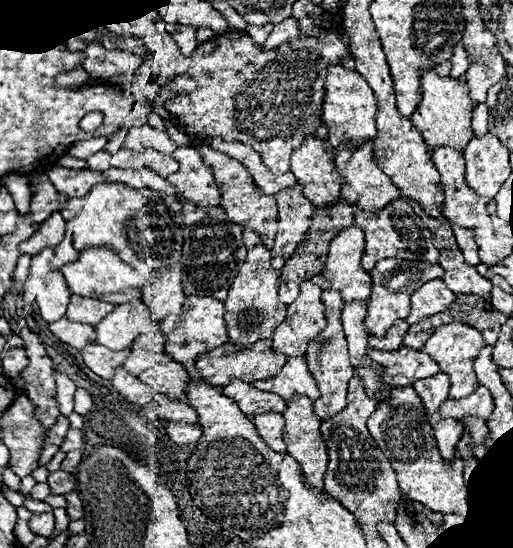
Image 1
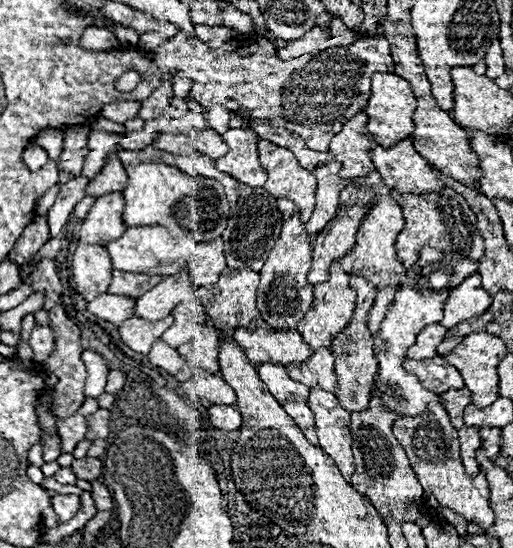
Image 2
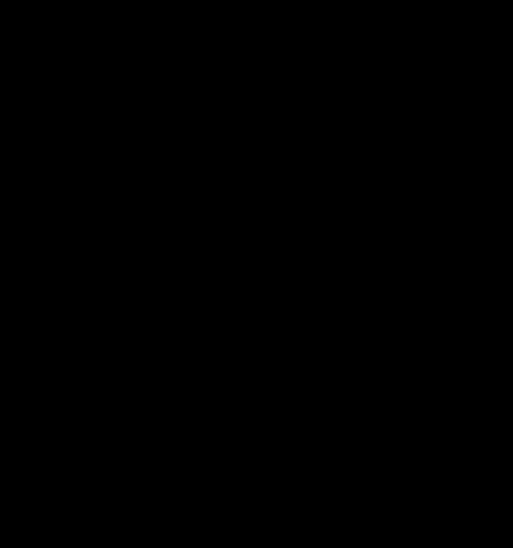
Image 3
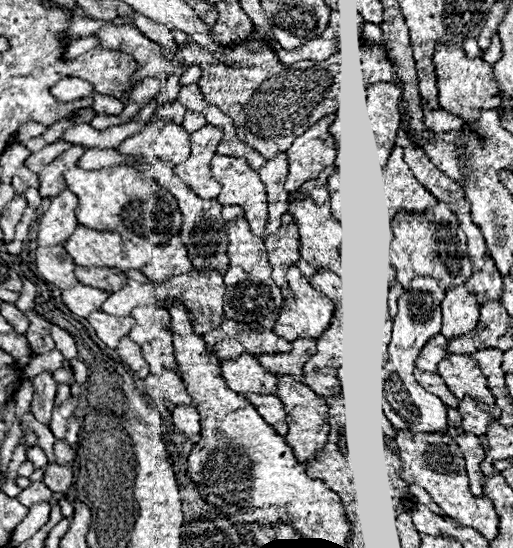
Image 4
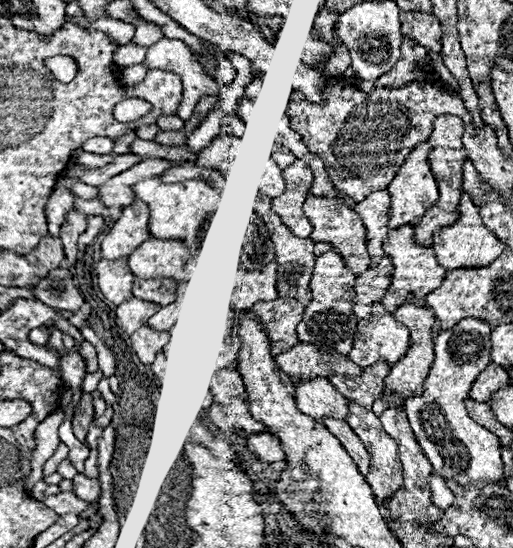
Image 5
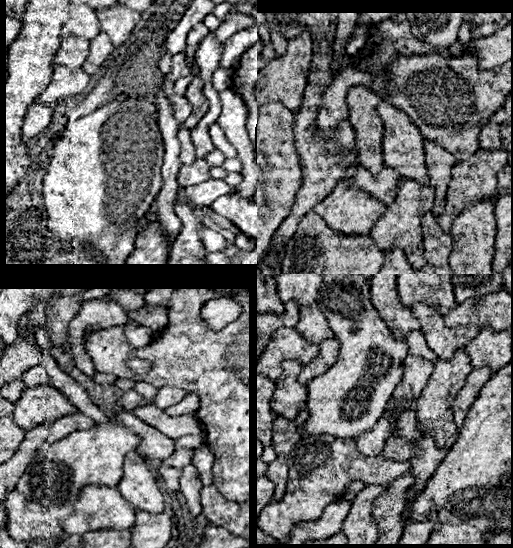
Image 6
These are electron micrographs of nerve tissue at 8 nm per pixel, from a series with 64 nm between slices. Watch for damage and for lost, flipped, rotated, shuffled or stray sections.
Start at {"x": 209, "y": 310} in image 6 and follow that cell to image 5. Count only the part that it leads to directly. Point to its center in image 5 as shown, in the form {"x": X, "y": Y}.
{"x": 63, "y": 68}

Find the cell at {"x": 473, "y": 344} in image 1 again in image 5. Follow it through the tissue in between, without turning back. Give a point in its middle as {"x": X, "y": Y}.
{"x": 511, "y": 405}

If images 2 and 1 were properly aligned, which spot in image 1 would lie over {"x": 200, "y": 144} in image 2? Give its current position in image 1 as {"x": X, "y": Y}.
{"x": 148, "y": 158}

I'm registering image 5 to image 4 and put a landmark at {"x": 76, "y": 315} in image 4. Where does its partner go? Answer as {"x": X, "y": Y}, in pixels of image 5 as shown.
{"x": 123, "y": 334}

